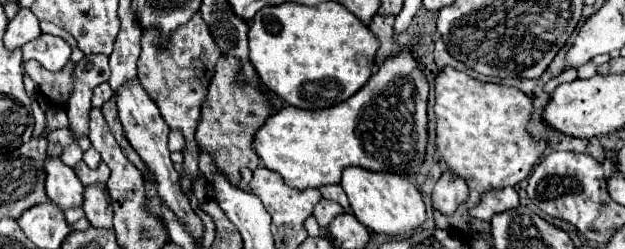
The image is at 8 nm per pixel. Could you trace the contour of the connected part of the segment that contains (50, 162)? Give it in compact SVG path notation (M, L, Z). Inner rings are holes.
M45 157L45 191L47 197L61 209L81 207L83 185L75 171L61 161L61 157Z

